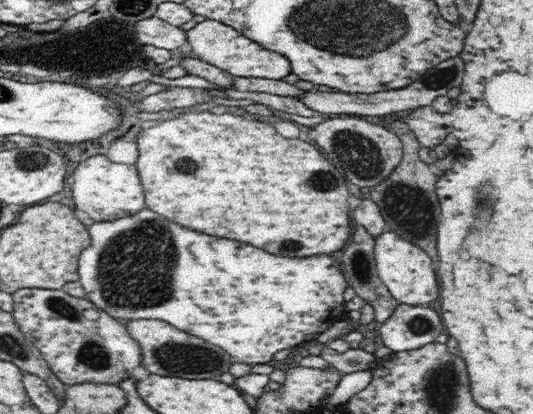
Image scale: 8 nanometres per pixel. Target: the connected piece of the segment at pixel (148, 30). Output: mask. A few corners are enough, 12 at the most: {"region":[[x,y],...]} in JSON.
{"region":[[156,16],[134,28],[143,46],[171,51],[187,42],[184,29]]}

